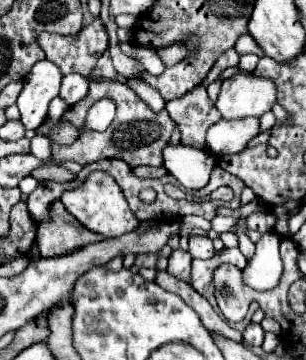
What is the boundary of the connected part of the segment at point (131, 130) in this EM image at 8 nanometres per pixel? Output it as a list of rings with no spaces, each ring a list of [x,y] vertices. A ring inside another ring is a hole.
[[[91,81],[87,97],[83,101],[79,101],[77,105],[69,107],[61,119],[71,123],[79,131],[79,137],[71,145],[57,145],[57,143],[53,143],[55,163],[71,159],[71,161],[79,161],[81,165],[89,163],[89,161],[105,159],[105,157],[109,157],[109,159],[115,157],[115,159],[125,159],[131,167],[137,167],[137,165],[159,167],[159,165],[163,165],[163,149],[167,147],[169,137],[173,135],[173,131],[177,127],[177,123],[169,117],[169,113],[165,109],[159,111],[159,113],[151,111],[125,83],[119,83],[119,81],[105,81],[105,83],[93,83]],[[103,97],[115,101],[117,115],[115,115],[113,123],[111,123],[111,127],[107,127],[107,131],[103,131],[103,133],[89,131],[89,129],[83,127],[87,111],[89,111],[89,107],[95,101],[99,101]]]

